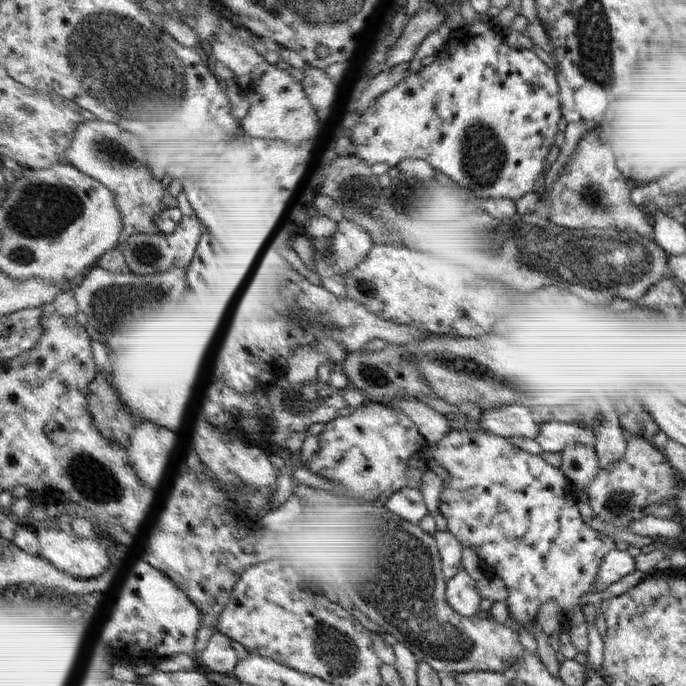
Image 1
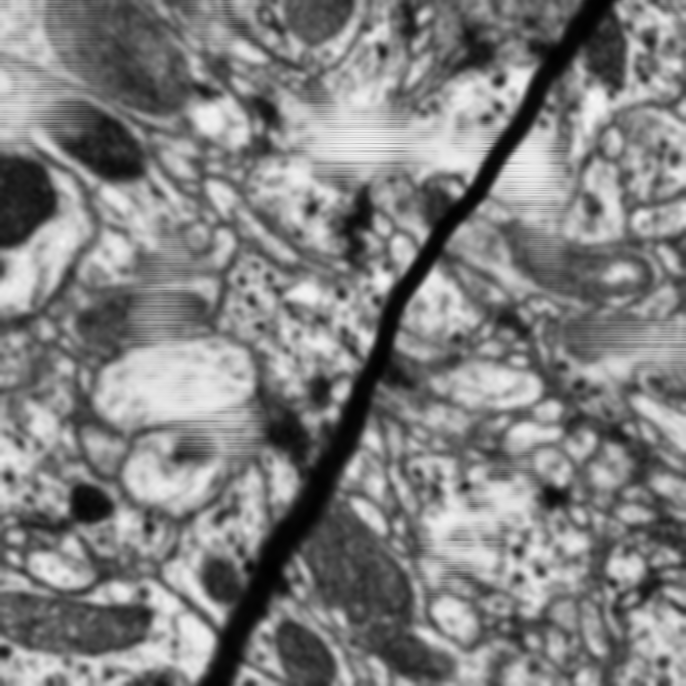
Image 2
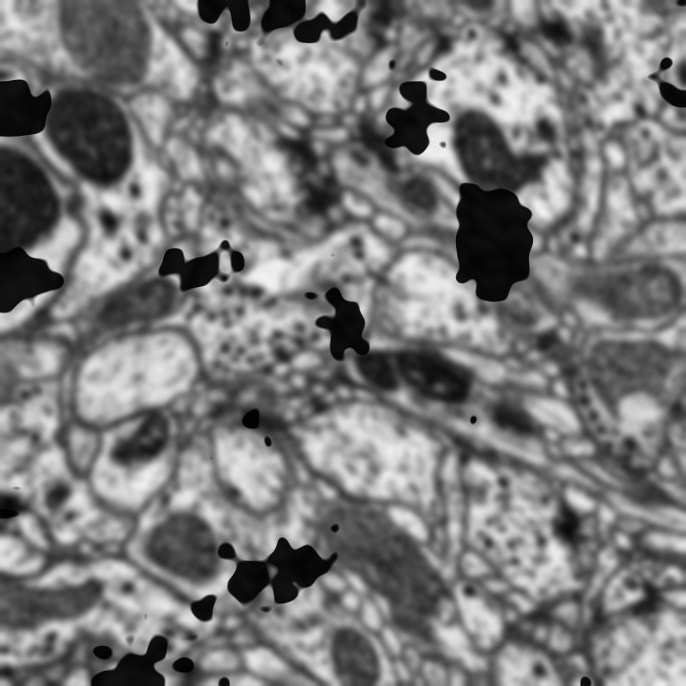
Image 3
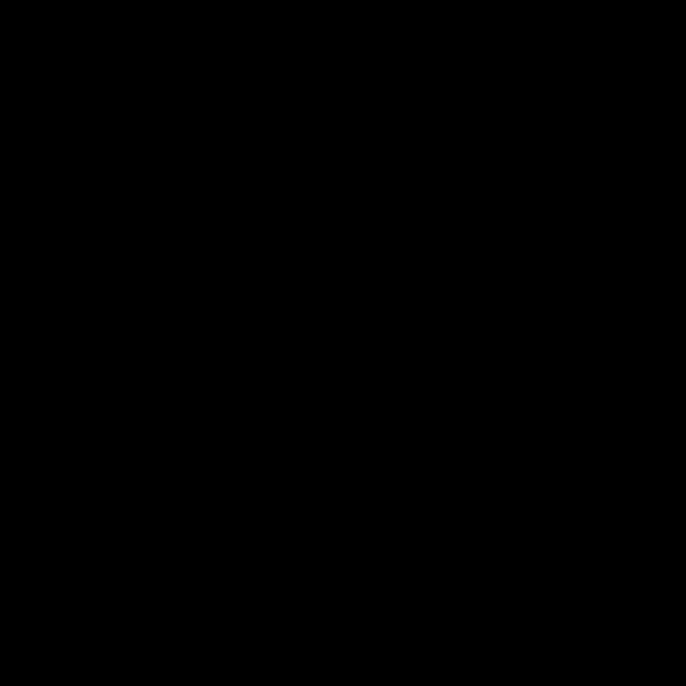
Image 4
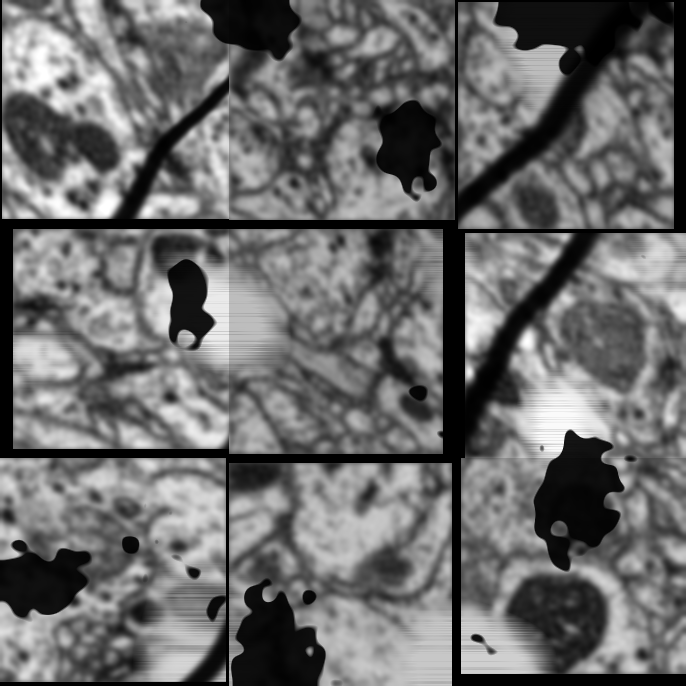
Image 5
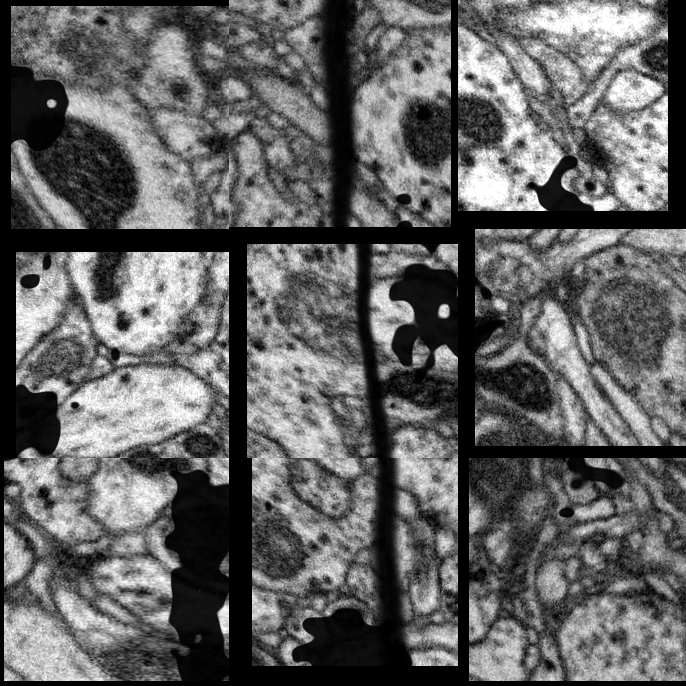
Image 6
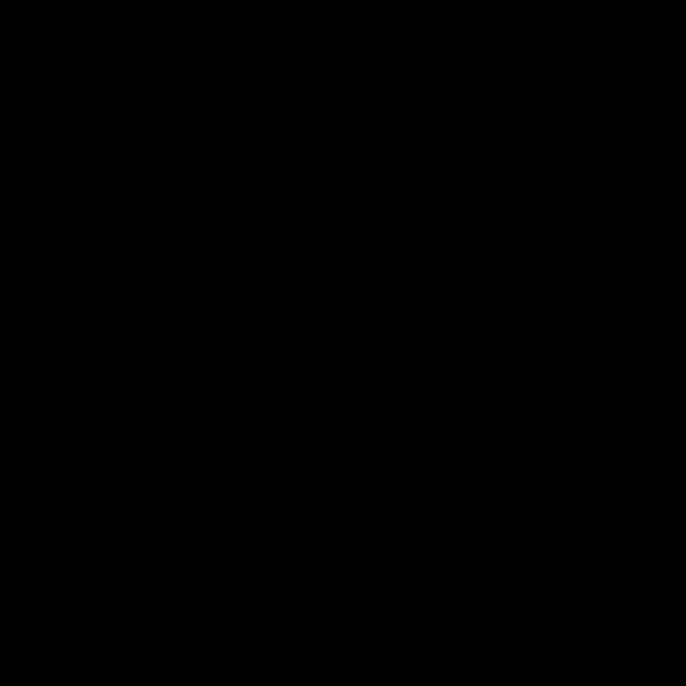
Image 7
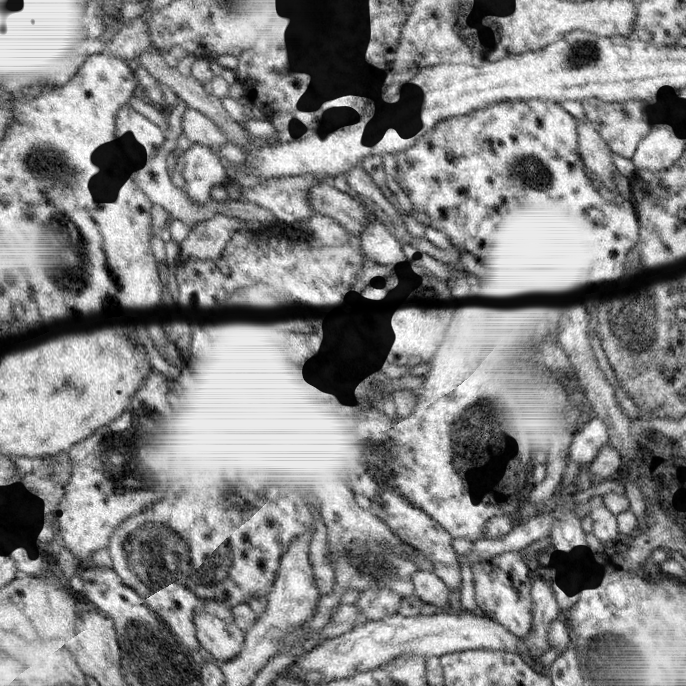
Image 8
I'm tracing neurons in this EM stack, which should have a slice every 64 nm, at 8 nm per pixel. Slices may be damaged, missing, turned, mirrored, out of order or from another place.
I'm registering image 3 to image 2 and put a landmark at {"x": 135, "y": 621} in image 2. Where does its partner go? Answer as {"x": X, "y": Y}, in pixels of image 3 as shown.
{"x": 86, "y": 597}

